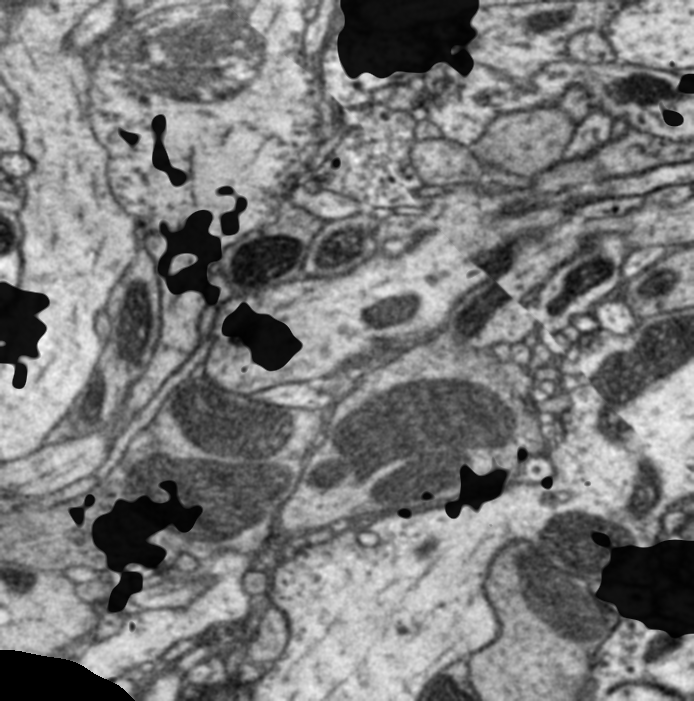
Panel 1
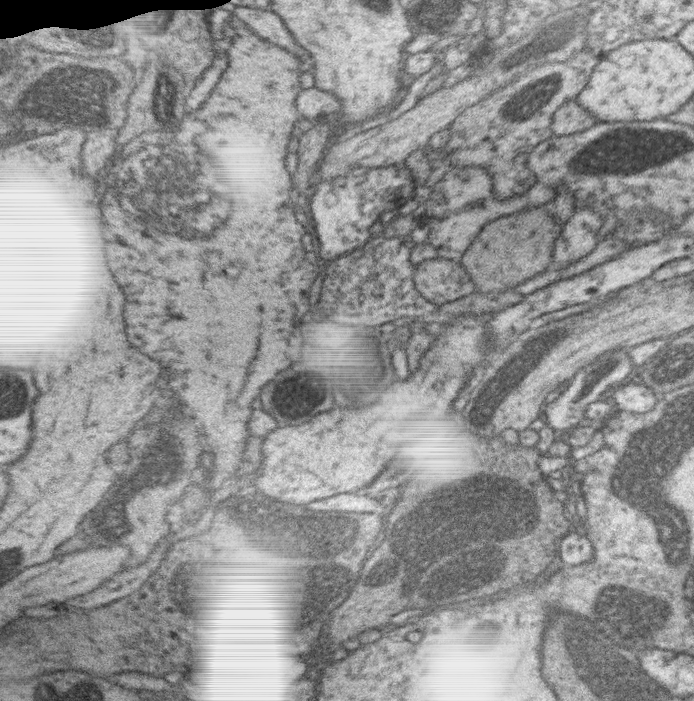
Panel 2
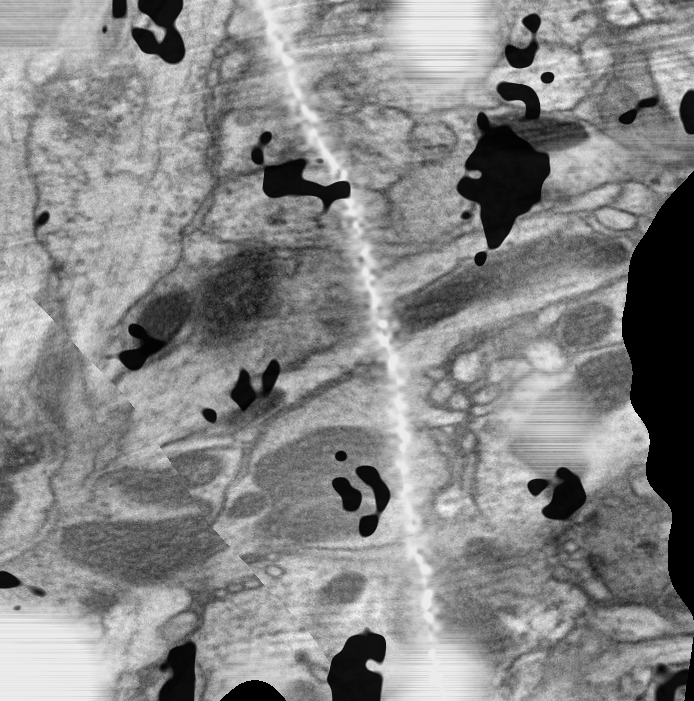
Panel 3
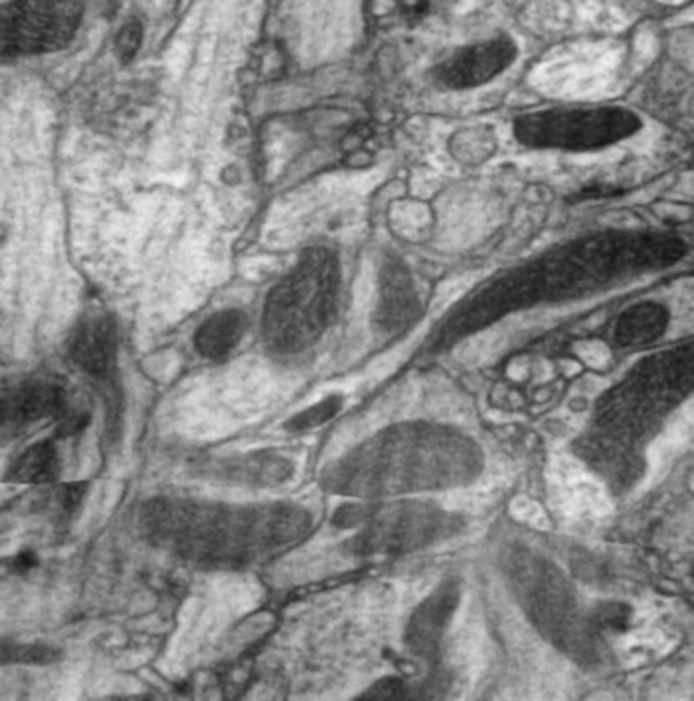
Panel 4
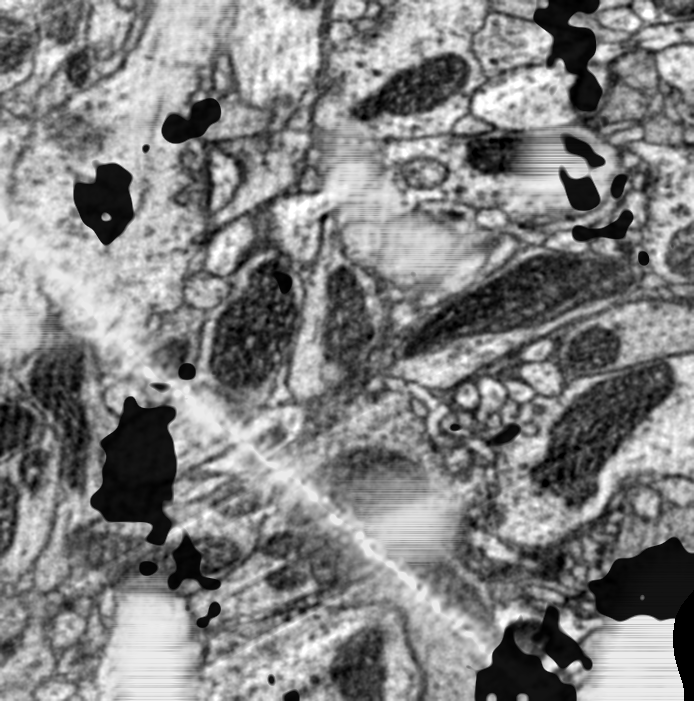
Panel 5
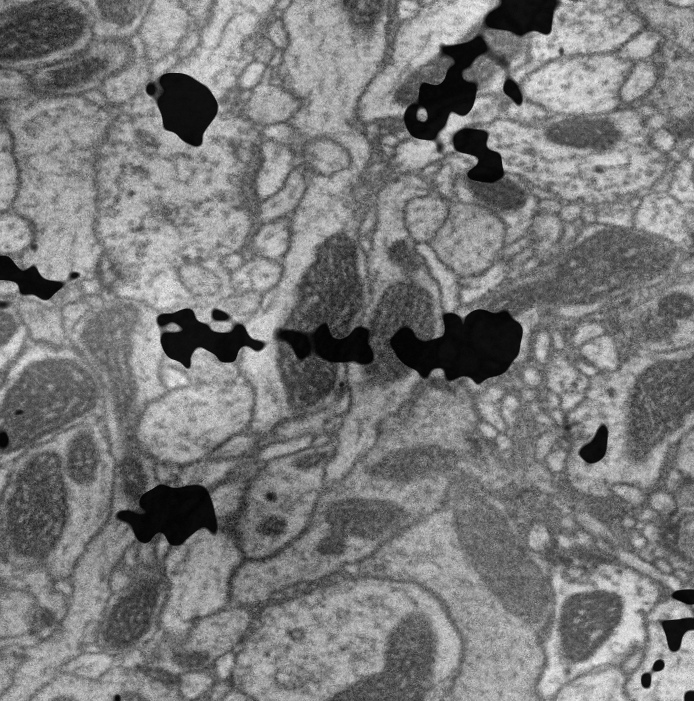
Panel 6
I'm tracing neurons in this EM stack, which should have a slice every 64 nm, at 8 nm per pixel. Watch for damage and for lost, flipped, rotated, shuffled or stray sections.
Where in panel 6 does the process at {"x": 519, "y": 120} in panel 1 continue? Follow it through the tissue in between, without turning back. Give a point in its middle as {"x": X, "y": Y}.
{"x": 470, "y": 242}

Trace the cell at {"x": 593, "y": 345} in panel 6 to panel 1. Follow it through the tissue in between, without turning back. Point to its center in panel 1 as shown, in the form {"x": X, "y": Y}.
{"x": 617, "y": 317}

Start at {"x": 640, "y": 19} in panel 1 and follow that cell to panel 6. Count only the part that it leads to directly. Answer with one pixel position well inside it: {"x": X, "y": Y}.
{"x": 579, "y": 85}

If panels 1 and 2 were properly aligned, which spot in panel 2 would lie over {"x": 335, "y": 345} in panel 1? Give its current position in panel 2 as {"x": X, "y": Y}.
{"x": 383, "y": 458}

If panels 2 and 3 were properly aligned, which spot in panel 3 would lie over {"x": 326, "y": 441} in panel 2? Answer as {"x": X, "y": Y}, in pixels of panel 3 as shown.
{"x": 181, "y": 377}

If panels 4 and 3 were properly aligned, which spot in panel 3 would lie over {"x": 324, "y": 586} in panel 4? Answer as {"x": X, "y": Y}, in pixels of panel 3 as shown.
{"x": 243, "y": 588}

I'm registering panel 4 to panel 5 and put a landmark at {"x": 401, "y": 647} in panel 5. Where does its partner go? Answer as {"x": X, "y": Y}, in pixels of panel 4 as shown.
{"x": 471, "y": 615}

